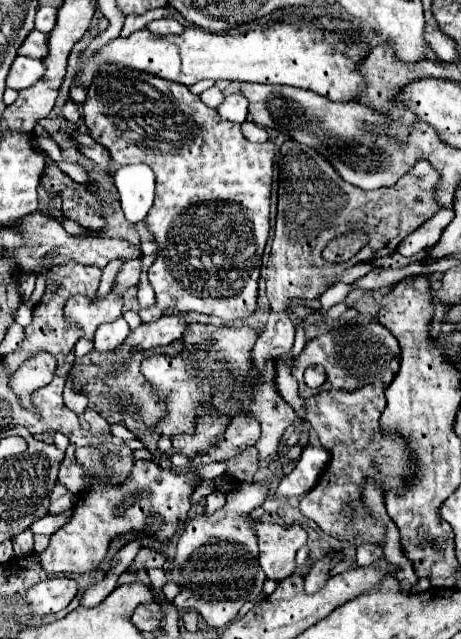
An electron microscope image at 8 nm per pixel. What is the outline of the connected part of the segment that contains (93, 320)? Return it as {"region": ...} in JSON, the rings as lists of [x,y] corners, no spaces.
{"region":[[[74,296],[64,306],[64,318],[82,330],[84,338],[94,338],[100,324],[122,316],[122,298],[106,296],[104,300],[88,300],[86,296]]]}

